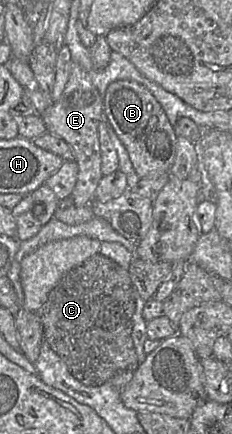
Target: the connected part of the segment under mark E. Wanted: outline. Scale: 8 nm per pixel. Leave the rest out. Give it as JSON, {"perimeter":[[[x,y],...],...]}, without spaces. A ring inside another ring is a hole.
{"perimeter":[[[73,62],[65,89],[56,101],[53,101],[42,114],[47,132],[65,140],[74,154],[79,172],[70,201],[75,207],[82,207],[95,200],[97,187],[103,177],[101,171],[101,150],[99,142],[99,124],[104,119],[103,99],[92,83],[88,72]]]}

